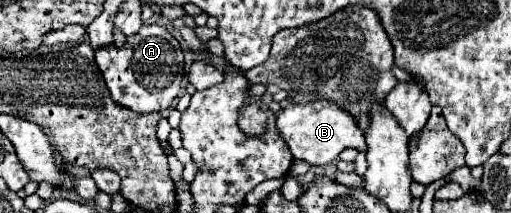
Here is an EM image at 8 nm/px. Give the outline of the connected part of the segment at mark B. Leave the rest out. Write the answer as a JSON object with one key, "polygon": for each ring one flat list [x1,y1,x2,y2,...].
{"polygon":[[327,99,307,103,307,105,289,105,281,109,277,113,277,127,285,143,289,145,291,155,311,165,327,165,335,161,343,149,349,149,349,147,360,152,367,151,363,131,359,129,355,117,351,117,351,113,345,113,345,109,341,109,339,105]]}

